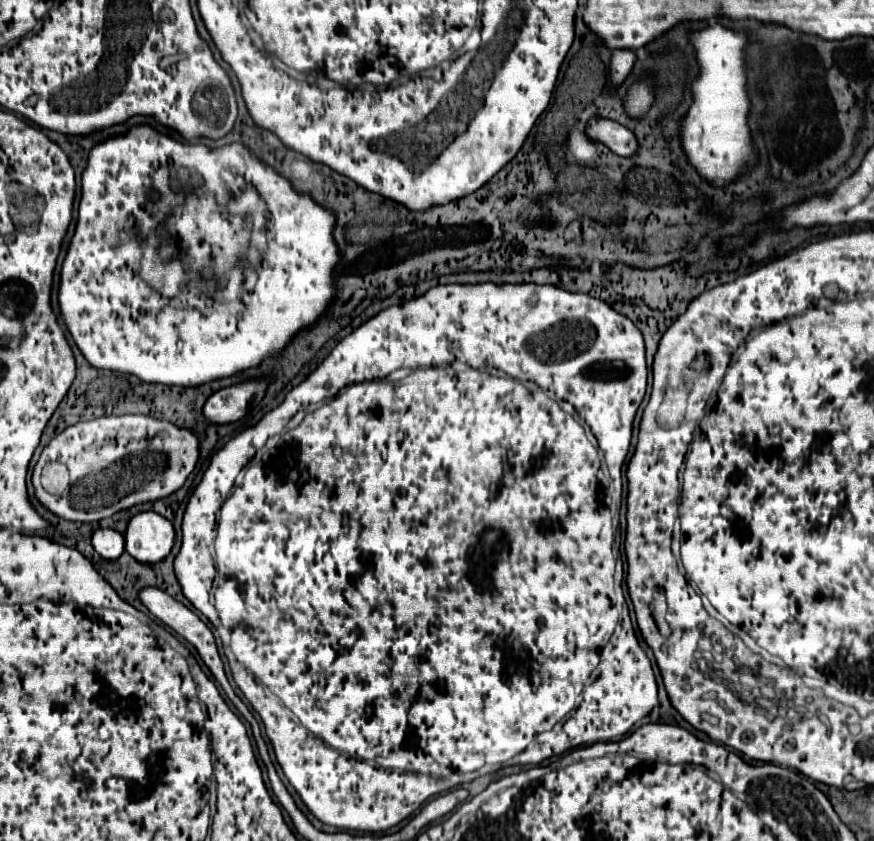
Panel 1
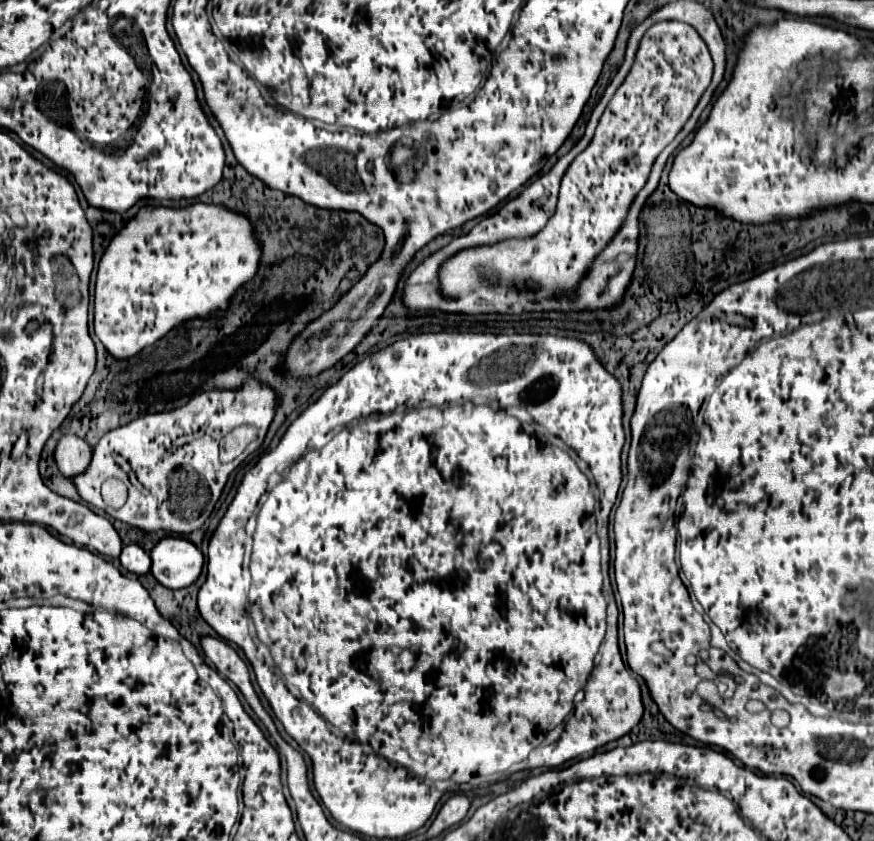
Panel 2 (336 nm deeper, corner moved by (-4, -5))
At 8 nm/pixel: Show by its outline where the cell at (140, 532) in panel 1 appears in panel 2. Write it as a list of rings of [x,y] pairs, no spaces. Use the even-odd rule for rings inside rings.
[[[165,537],[151,551],[151,573],[167,589],[193,585],[203,571],[203,553],[183,537]]]

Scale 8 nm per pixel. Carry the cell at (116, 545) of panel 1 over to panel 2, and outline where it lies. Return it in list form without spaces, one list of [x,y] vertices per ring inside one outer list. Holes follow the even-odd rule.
[[[125,545],[119,561],[127,571],[137,573],[137,575],[145,575],[151,569],[149,553],[145,553],[139,545]]]

